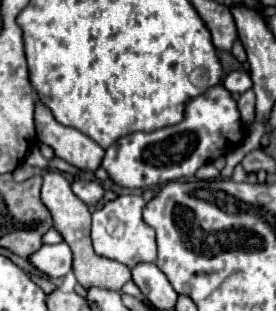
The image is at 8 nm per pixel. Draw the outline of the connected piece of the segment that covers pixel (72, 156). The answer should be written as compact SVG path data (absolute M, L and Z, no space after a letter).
M35 100L35 130L37 130L37 140L53 148L55 156L63 158L71 166L79 170L93 172L101 166L105 150L99 148L89 136L83 132L63 126L55 120L51 110L41 102Z

